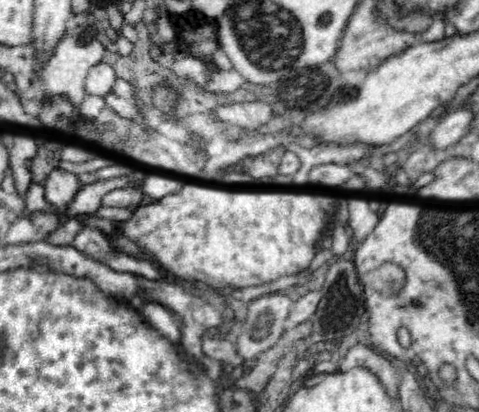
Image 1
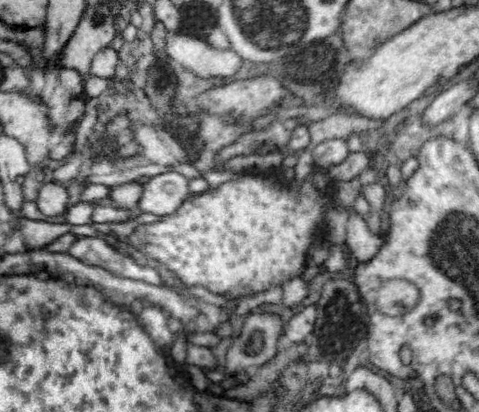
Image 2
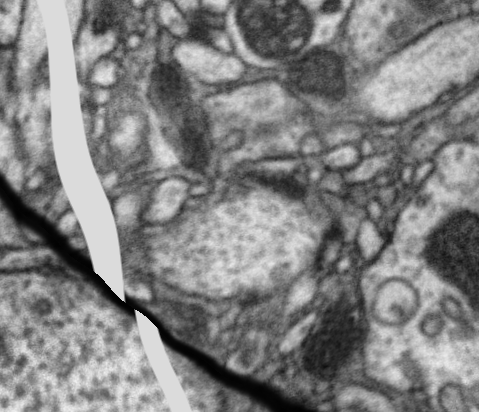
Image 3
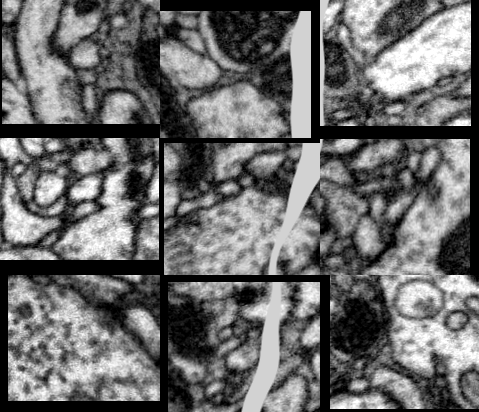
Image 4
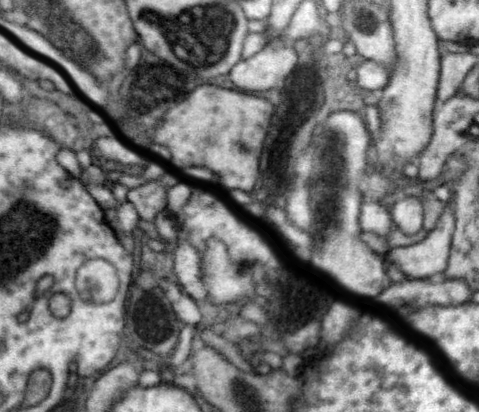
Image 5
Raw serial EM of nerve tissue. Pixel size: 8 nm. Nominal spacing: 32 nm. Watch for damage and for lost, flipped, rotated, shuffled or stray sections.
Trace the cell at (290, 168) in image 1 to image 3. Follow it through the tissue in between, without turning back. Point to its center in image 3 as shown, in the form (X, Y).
(312, 145)

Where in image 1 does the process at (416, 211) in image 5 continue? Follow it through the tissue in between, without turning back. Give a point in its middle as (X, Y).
(61, 189)

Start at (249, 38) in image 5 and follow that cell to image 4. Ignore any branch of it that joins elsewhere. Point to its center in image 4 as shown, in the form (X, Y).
(192, 38)

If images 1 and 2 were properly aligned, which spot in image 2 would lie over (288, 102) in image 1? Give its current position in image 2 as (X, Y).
(296, 76)

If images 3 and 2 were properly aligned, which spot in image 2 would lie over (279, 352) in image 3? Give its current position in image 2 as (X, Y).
(290, 341)

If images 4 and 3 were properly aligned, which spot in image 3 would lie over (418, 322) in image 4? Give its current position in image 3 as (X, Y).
(394, 329)

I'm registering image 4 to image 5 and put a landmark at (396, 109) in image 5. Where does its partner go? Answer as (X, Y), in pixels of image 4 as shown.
(64, 89)

